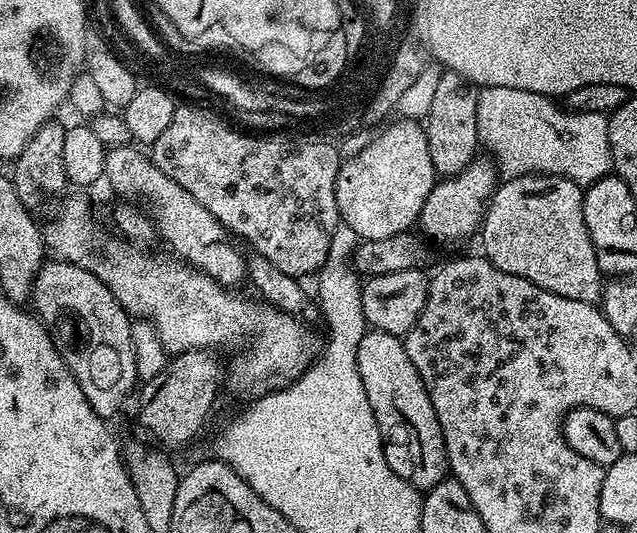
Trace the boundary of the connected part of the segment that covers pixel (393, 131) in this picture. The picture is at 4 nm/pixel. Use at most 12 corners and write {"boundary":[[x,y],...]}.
{"boundary":[[381,127],[338,170],[343,227],[390,238],[438,182],[423,127]]}

